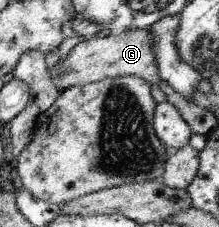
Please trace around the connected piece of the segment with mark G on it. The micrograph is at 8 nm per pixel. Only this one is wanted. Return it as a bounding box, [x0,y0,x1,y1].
[48,28,174,96]

